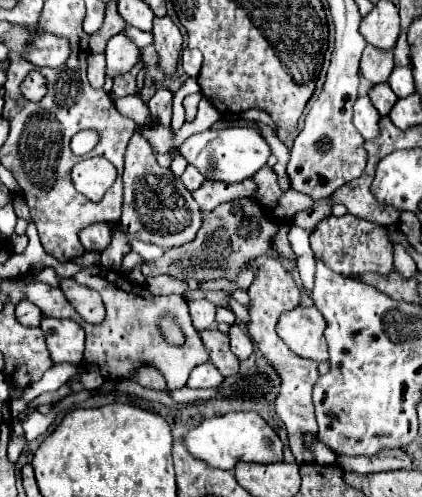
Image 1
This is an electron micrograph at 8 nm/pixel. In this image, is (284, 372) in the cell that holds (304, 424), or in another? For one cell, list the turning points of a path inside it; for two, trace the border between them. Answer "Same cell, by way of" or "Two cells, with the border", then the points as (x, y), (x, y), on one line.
Same cell, by way of (290, 419)

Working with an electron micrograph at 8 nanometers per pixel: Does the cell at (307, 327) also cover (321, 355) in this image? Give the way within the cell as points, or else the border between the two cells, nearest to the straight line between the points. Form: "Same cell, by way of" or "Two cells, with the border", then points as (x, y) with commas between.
Same cell, by way of (309, 339)

